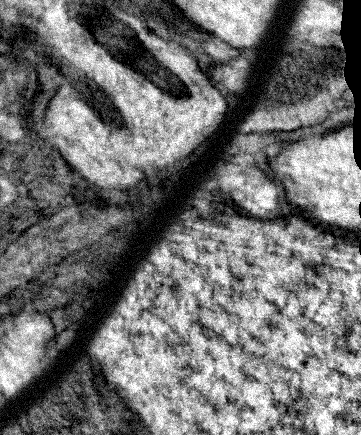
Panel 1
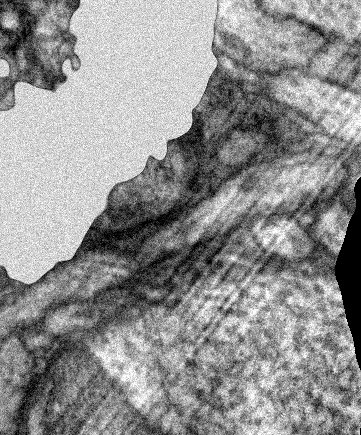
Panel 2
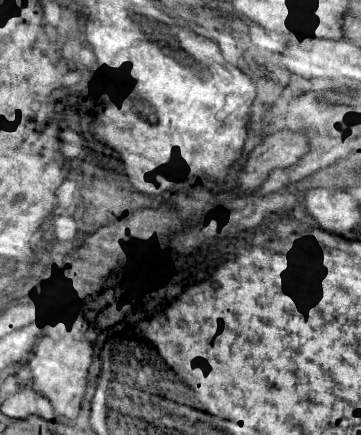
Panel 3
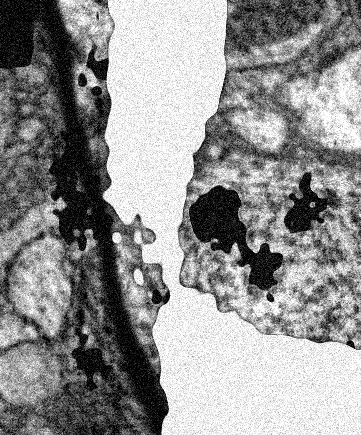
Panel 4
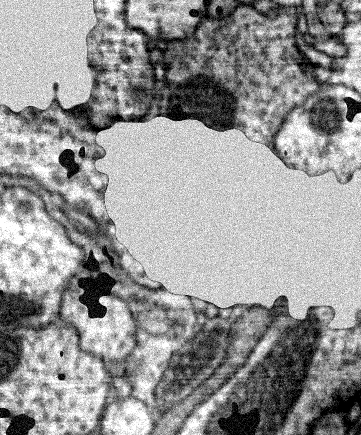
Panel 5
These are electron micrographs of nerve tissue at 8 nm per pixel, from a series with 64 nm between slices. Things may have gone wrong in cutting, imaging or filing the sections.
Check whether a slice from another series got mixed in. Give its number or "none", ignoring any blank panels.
5

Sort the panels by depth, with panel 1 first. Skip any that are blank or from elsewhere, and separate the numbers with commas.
1, 4, 3, 2

